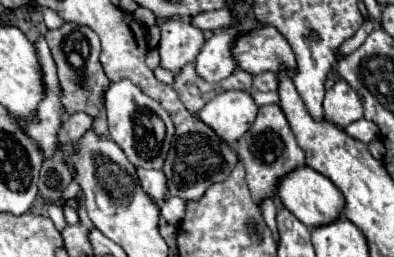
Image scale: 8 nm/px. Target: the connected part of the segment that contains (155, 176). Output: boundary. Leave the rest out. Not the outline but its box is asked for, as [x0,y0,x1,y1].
[138,169,166,205]

